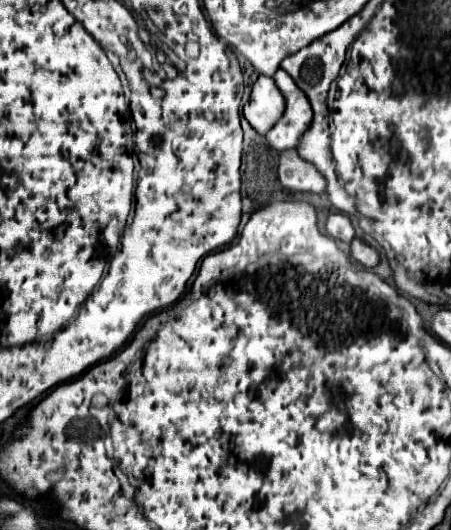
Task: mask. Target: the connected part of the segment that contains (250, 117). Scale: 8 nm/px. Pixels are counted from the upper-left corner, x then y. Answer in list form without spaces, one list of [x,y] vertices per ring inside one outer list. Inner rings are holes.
[[[260,75],[252,87],[250,101],[244,105],[246,121],[264,135],[284,113],[284,97],[272,77]]]

